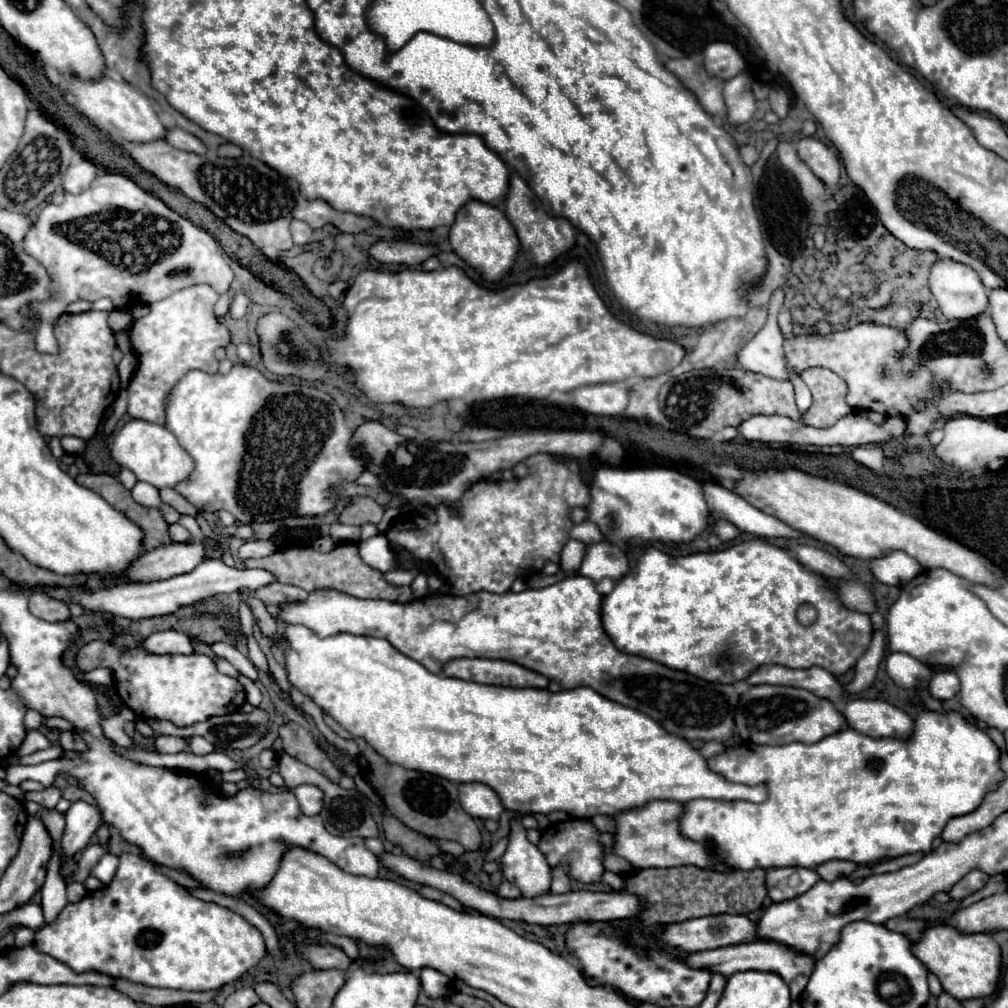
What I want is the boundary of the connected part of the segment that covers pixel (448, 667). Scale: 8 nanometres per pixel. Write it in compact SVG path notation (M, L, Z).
M469 657L451 659L443 665L443 675L475 681L475 683L503 685L503 687L529 685L529 687L545 689L549 683L547 677L535 671L527 671L523 665L517 665L513 661L501 661L501 659L469 659Z

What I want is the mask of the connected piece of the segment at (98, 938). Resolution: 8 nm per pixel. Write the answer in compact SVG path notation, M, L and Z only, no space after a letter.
M121 853L113 881L77 903L67 903L53 923L35 933L33 945L41 953L63 961L77 973L111 973L113 977L129 979L133 983L181 991L209 991L233 983L245 971L255 967L267 953L263 935L239 913L217 903L195 899L181 885L155 871L151 861L133 853Z

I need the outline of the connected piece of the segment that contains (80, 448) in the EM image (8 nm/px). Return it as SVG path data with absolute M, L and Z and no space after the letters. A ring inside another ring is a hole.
M63 437L61 439L61 447L69 455L81 455L85 451L85 441L79 439L79 437Z

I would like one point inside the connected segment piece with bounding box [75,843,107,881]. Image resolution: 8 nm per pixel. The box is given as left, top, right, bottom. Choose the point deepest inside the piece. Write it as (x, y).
(91, 854)

